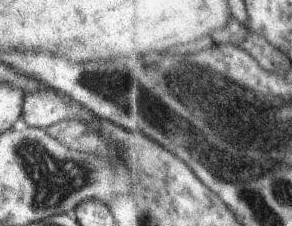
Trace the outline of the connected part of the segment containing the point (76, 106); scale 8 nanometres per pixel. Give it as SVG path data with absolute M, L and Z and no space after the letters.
M53 89L25 95L20 116L28 127L41 129L67 118L87 123L93 129L97 129L97 125L103 121L79 102L74 102L69 96L59 95Z

